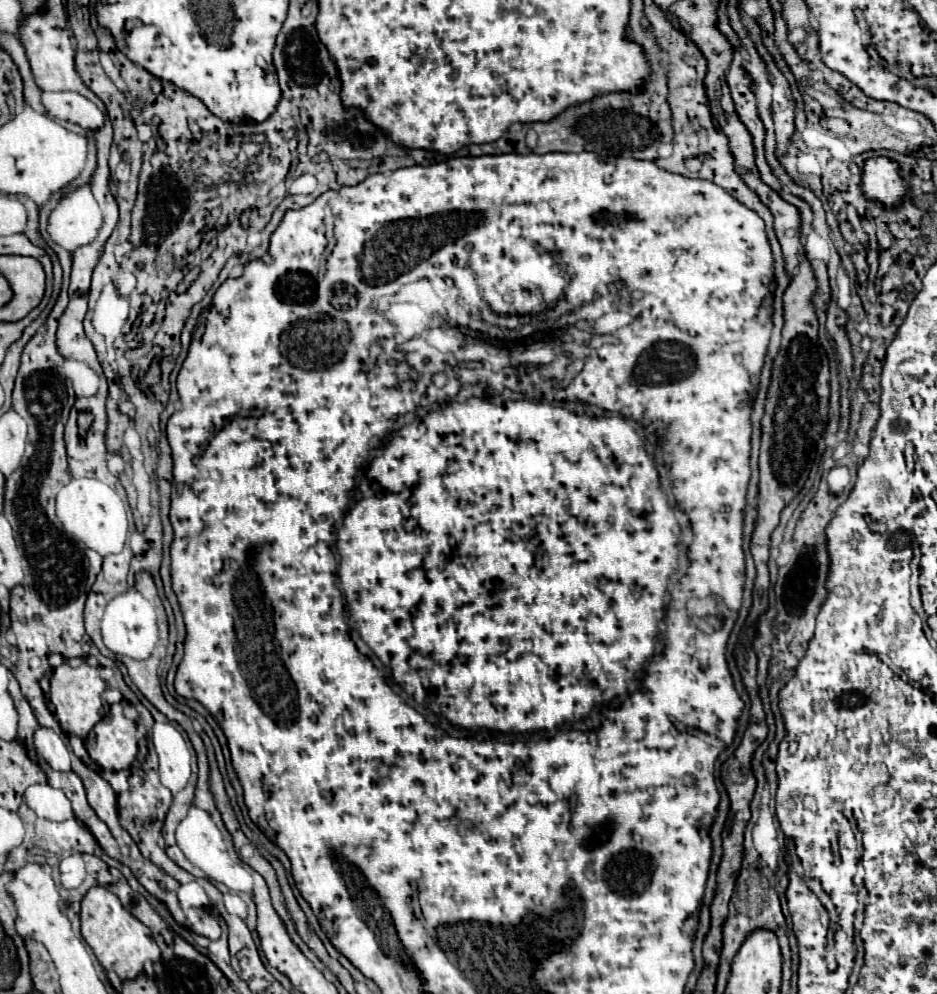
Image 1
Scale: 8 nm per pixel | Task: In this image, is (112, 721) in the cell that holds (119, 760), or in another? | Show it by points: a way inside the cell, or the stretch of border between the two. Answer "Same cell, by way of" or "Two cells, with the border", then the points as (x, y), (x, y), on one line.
Same cell, by way of (126, 754)

